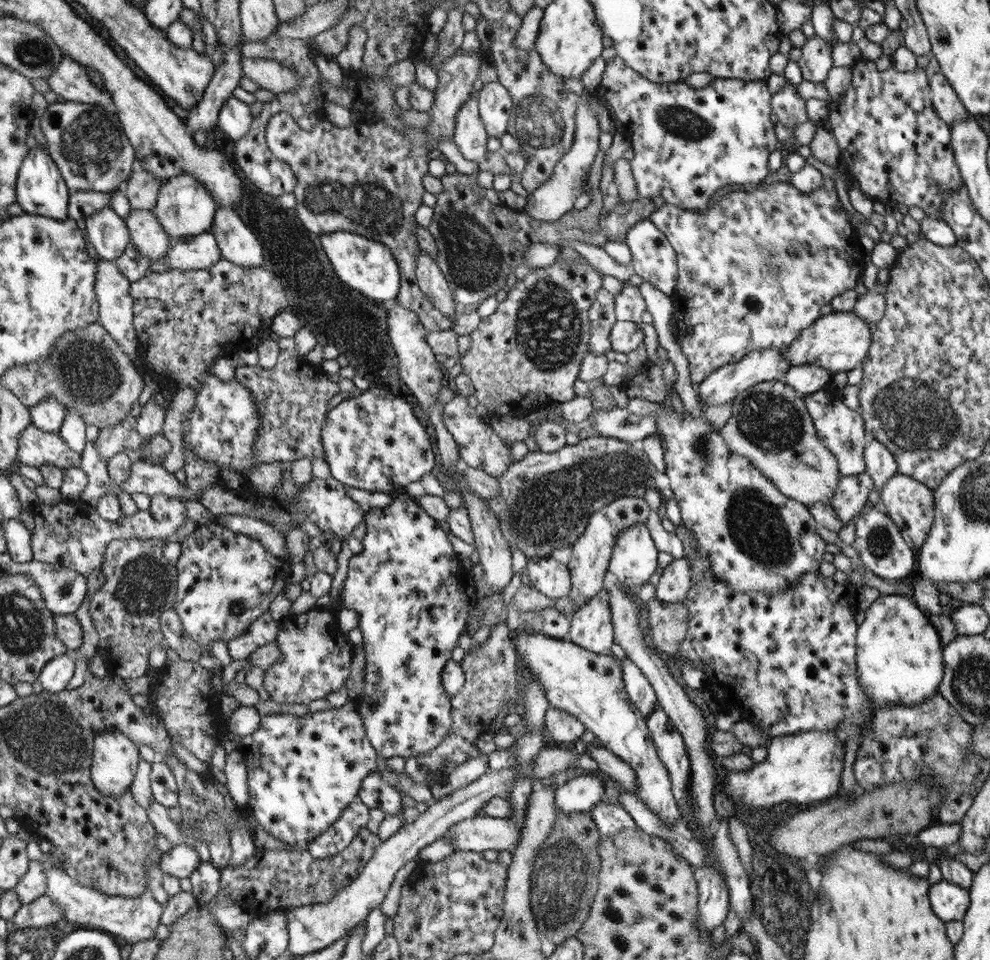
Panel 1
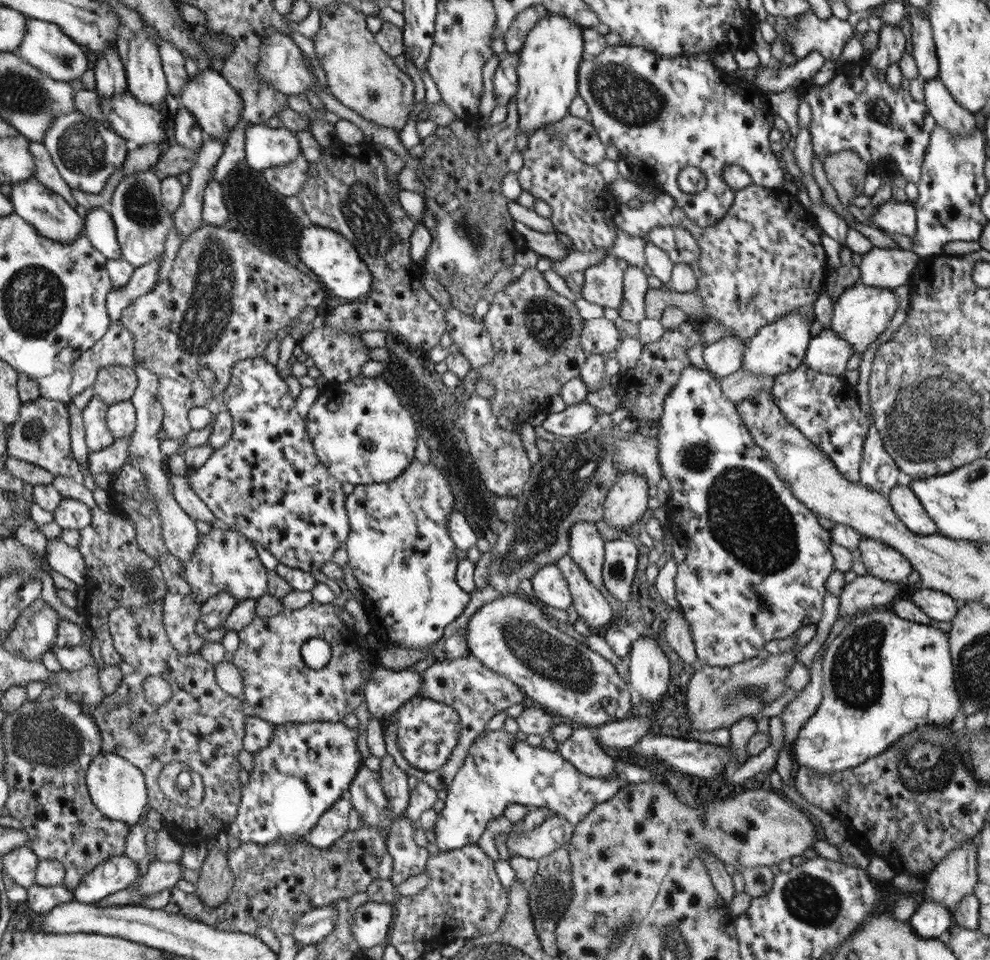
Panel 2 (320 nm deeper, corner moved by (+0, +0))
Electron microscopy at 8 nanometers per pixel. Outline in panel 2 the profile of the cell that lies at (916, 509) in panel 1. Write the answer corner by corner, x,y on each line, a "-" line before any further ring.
897,484
889,494
889,501
898,518
916,534
922,536
939,532
914,491
908,485

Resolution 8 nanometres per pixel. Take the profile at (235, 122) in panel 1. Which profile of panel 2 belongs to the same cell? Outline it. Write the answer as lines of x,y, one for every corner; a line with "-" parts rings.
279,124
251,125
244,131
245,161
256,170
287,164
302,152
296,132

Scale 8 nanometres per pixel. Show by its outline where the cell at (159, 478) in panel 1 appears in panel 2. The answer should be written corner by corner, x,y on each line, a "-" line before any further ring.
263,356
241,360
234,366
232,380
223,392
222,407
231,414
233,420
232,436
224,446
215,449
202,466
194,470
190,476
185,476
185,479
191,486
191,489
206,503
206,506
212,511
212,514
222,527
241,531
246,538
252,540
255,544
262,544
266,550
269,550
274,555
279,564
284,564
284,566
290,568
298,568
310,574
318,574
322,566
332,560
332,554
338,548
345,546
345,542
349,538
348,534
352,532
352,527
348,524
349,514
346,514
347,508
344,508
346,494
342,492
342,484
326,471
326,467
321,462
321,459
318,458
317,454
314,454
313,442
310,440
309,432
306,432
307,424
304,424
302,416
296,412
296,402
290,396
286,382
280,376
276,376
276,369
274,364
270,363

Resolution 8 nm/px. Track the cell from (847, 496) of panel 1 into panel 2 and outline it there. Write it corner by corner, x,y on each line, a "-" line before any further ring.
876,425
869,426
863,443
858,483
889,498
891,490
897,485
901,471
895,460
886,452
882,435

